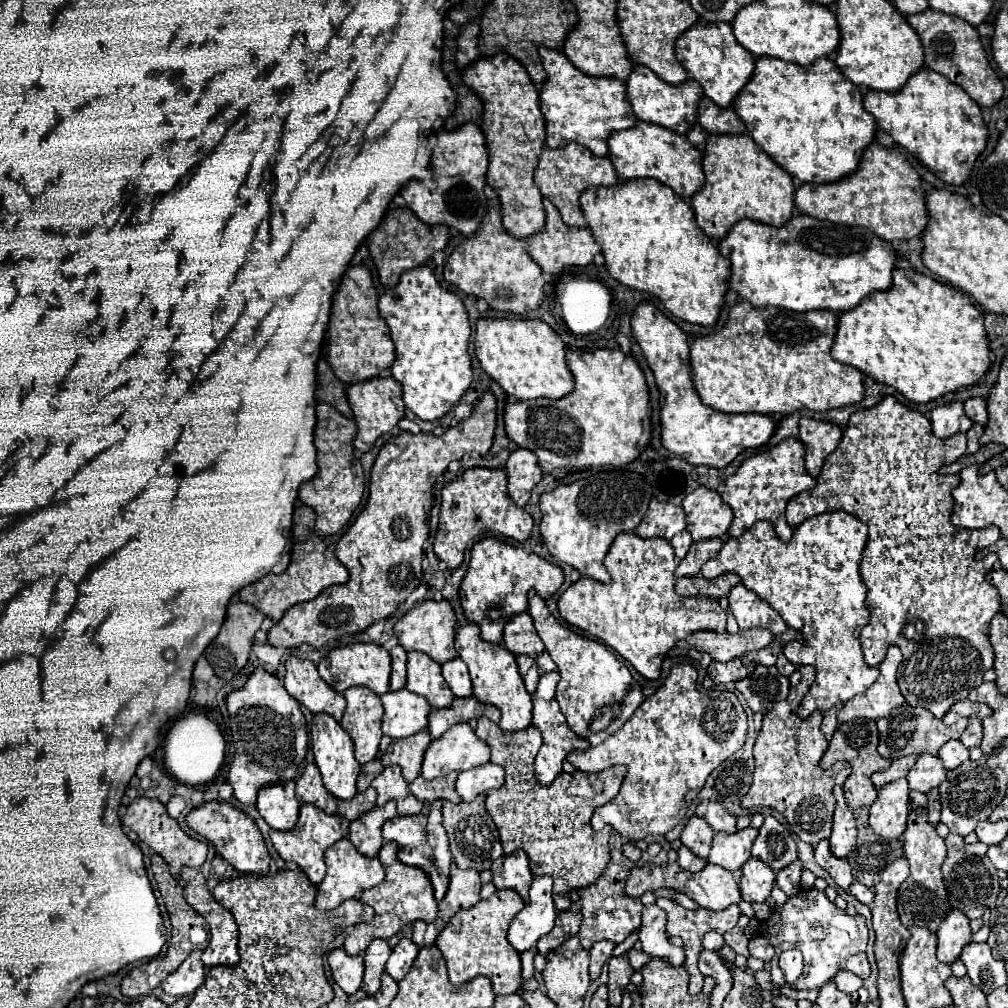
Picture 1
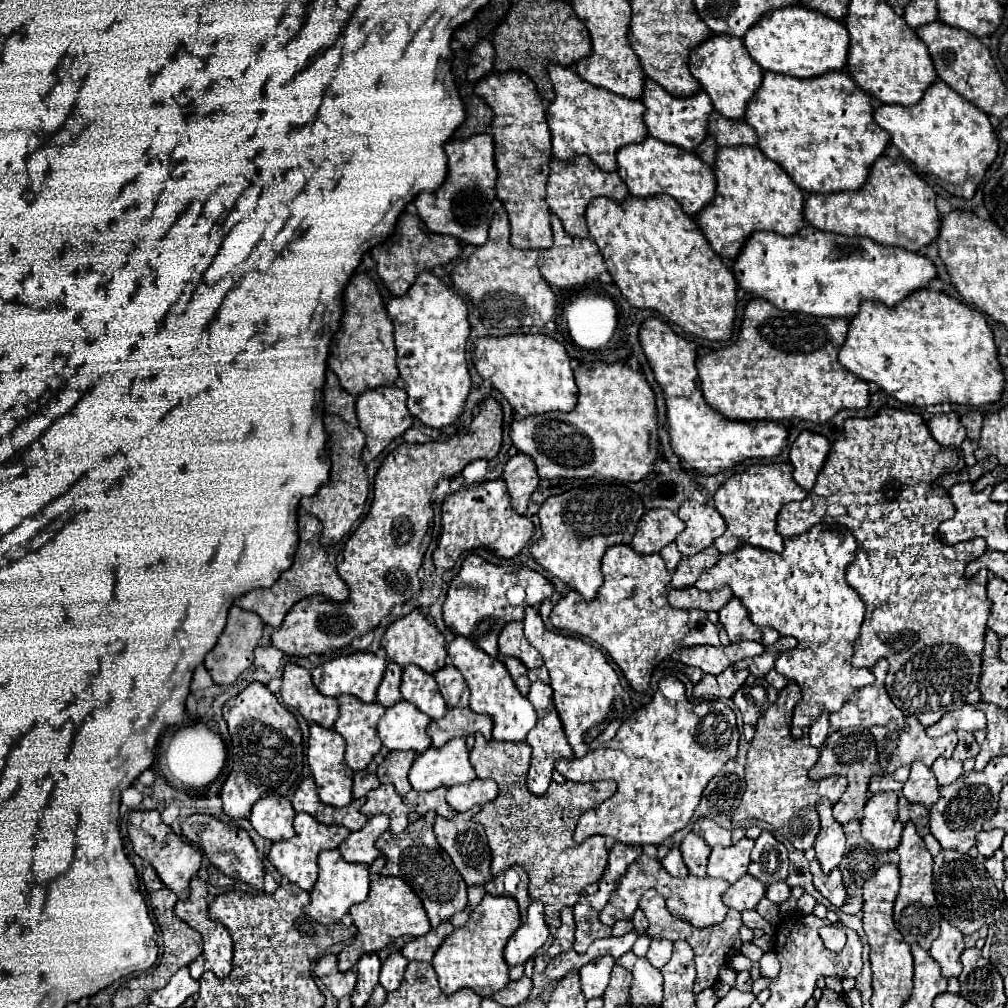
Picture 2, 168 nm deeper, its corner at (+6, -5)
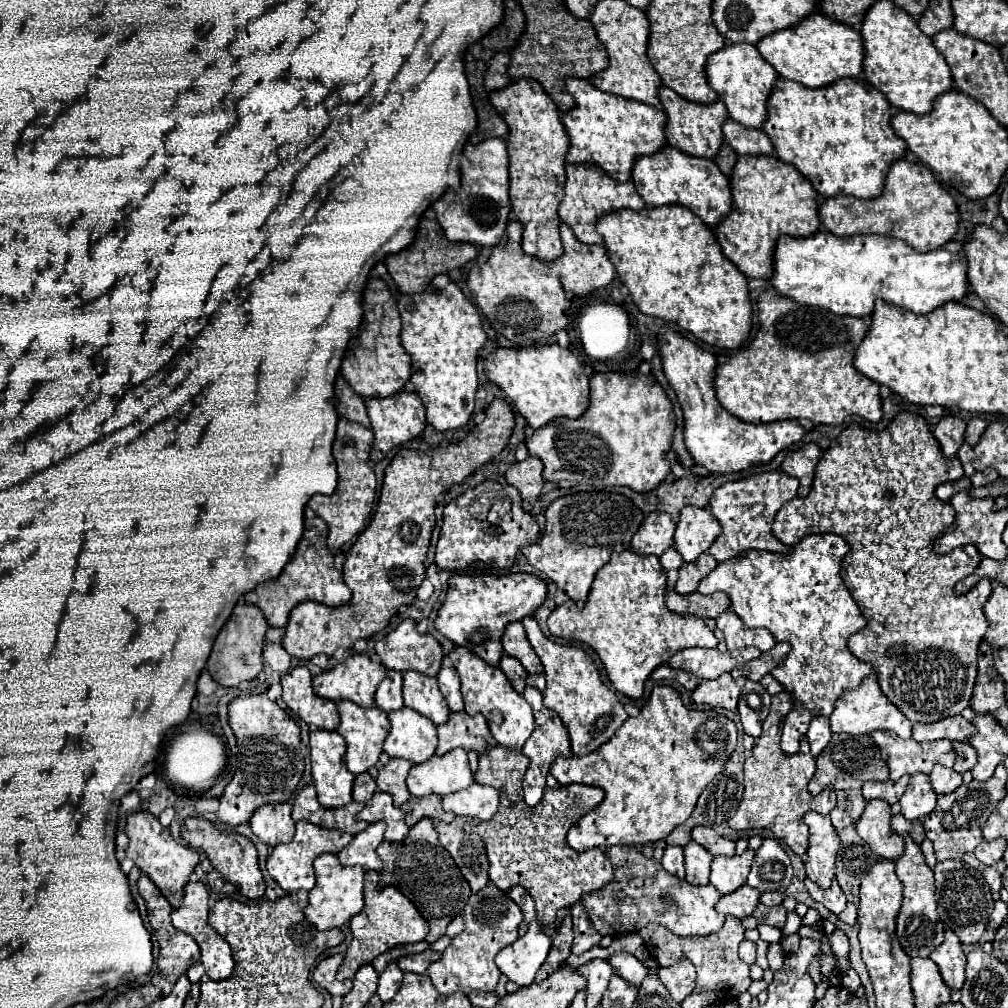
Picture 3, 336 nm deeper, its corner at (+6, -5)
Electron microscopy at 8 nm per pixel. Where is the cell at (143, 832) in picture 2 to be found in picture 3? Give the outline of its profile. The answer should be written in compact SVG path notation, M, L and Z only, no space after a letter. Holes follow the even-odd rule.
M147 811L131 813L127 817L125 833L129 837L129 845L125 849L125 855L129 859L133 859L133 863L143 871L143 875L147 875L157 885L157 889L161 891L161 895L165 899L169 899L169 905L173 909L177 909L181 905L181 899L183 899L183 887L187 885L189 875L193 873L195 865L199 863L199 853L185 847L185 845L179 845L171 837L171 831L167 827L163 827L157 821L157 817L153 817Z

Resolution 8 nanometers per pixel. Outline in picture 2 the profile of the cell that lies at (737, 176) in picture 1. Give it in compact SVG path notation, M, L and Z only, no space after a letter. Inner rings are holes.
M721 147L713 167L717 187L711 203L695 217L705 239L713 251L725 259L733 259L743 241L755 231L773 231L779 235L793 235L805 223L803 217L803 191L791 181L791 177L771 159L767 159L755 147Z

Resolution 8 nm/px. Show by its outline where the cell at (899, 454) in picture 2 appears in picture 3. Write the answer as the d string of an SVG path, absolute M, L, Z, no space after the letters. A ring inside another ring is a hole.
M899 413L883 431L871 431L871 429L863 429L861 425L849 425L845 431L839 433L837 439L831 441L829 449L823 453L823 457L819 459L817 463L817 469L815 469L815 483L813 483L813 489L807 497L795 497L791 499L789 503L785 503L777 515L775 515L775 521L773 521L773 535L787 547L795 547L805 535L813 535L813 533L835 533L835 535L841 535L851 551L845 555L843 559L843 565L841 565L841 577L845 581L845 585L849 587L853 599L857 601L861 613L865 615L867 619L867 625L853 633L849 637L849 651L861 659L861 661L867 661L873 665L873 671L877 675L877 681L879 681L879 687L881 691L887 695L889 701L893 701L893 705L897 709L901 709L905 713L905 717L911 721L911 723L931 723L931 721L939 721L939 719L945 719L945 717L953 717L953 715L959 715L965 707L969 707L969 699L971 699L971 691L973 691L973 685L975 685L975 675L977 675L977 651L979 651L979 645L983 641L983 635L987 631L987 619L983 615L983 603L989 599L991 595L991 581L985 579L981 583L977 583L969 593L965 595L955 595L953 593L953 587L959 579L971 575L971 571L975 571L975 567L981 563L981 555L977 555L977 547L973 545L965 545L965 547L959 547L957 551L951 551L951 553L945 553L945 555L939 555L933 551L933 541L943 533L947 531L947 527L953 523L953 507L941 499L935 497L935 487L941 485L941 483L947 483L947 481L957 481L963 477L963 465L957 457L951 457L947 459L945 455L941 455L941 447L937 443L937 439L933 437L927 421L917 415L917 413Z

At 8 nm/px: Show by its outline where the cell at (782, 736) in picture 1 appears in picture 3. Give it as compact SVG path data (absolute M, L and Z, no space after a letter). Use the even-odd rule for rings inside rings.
M781 691L779 695L773 697L771 711L763 721L763 733L755 741L751 759L745 761L745 779L743 779L745 791L735 817L729 821L729 827L735 831L769 829L775 833L777 839L783 839L795 855L803 855L807 851L807 841L809 841L809 829L805 827L805 823L801 823L803 813L807 811L831 813L831 809L835 807L835 795L833 791L829 791L829 787L817 797L809 795L807 783L815 773L815 759L811 757L807 743L803 743L799 753L795 753L793 757L783 755L783 751L779 749L781 725L785 715L791 711L791 707L793 707L791 693Z

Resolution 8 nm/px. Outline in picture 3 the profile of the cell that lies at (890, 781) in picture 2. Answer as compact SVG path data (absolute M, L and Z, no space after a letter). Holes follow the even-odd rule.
M909 777L899 779L899 781L865 783L865 787L863 787L863 797L865 797L867 801L871 801L871 799L883 799L883 801L887 801L889 805L893 805L893 803L897 803L899 797L903 795L907 783L909 783Z

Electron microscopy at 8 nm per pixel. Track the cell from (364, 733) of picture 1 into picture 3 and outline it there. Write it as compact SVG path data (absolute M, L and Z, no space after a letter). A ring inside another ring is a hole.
M339 701L337 711L339 711L339 717L341 717L341 723L339 723L337 731L345 737L345 743L347 743L347 753L345 753L347 769L355 775L365 773L365 771L369 771L371 767L377 765L379 755L383 751L383 741L389 733L389 727L391 727L391 723L387 719L387 713L377 709L377 707L361 709L359 705L355 705L351 701Z

